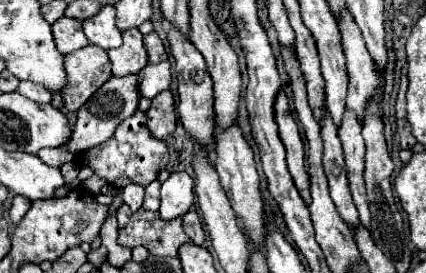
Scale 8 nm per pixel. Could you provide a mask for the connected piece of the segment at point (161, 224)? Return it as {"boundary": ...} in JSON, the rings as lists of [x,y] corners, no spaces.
{"boundary":[[[122,204],[118,242],[128,248],[142,244],[150,254],[156,256],[176,256],[178,248],[188,242],[188,236],[182,230],[180,218],[164,222],[158,212],[150,212],[144,208],[140,208],[138,212],[130,212],[130,208]]]}

